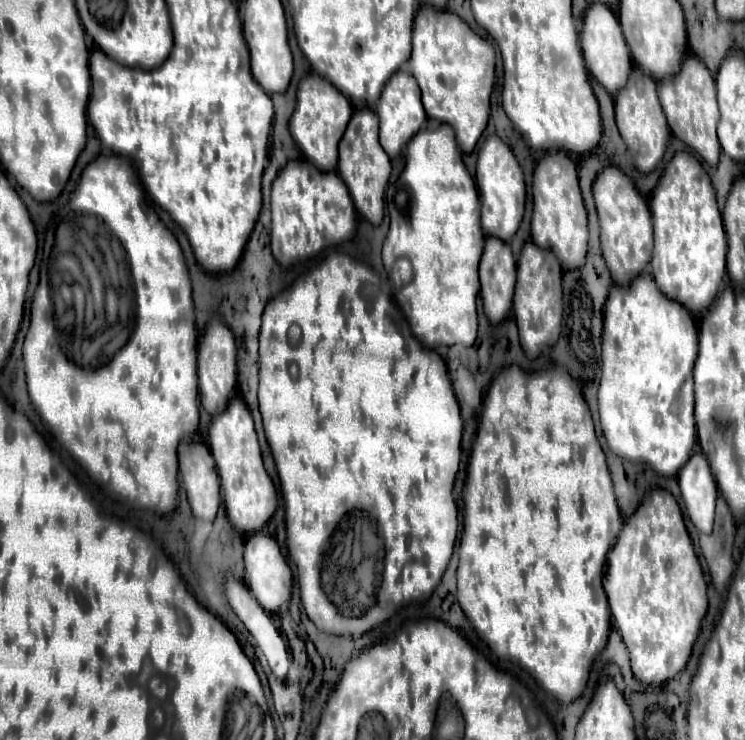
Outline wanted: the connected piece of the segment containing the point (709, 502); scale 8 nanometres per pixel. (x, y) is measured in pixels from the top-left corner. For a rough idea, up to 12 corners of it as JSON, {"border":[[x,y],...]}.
{"border":[[702,452],[678,474],[686,514],[714,528],[718,486]]}

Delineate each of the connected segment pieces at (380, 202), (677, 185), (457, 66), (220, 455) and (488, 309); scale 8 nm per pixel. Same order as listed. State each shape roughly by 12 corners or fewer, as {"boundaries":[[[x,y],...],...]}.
{"boundaries":[[[362,108],[340,140],[338,174],[362,218],[378,226],[390,158],[378,116]],[[676,152],[650,196],[658,288],[712,304],[726,232],[712,182]],[[420,4],[410,68],[426,114],[474,150],[488,122],[494,46]],[[240,396],[207,445],[240,532],[262,530],[278,498]],[[488,236],[480,260],[484,312],[498,324],[510,312],[516,260]]]}

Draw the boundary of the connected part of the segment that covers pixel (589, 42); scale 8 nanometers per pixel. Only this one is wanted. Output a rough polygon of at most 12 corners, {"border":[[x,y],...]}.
{"border":[[606,4],[586,10],[586,68],[610,94],[626,86],[632,58]]}

